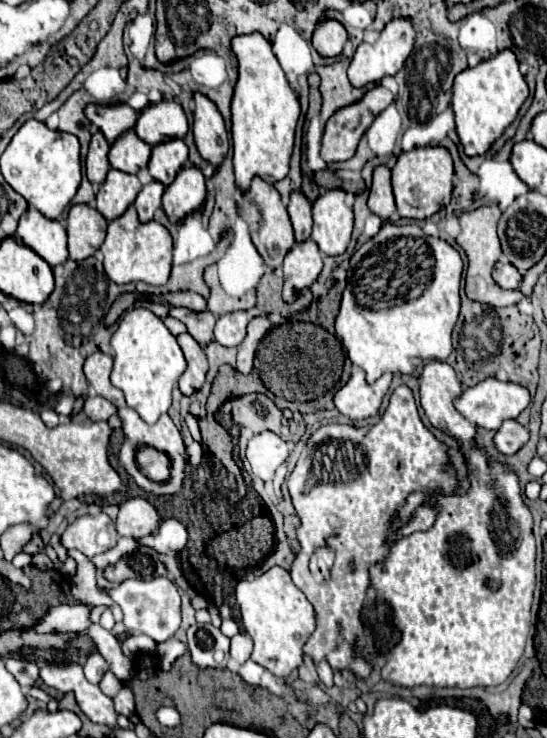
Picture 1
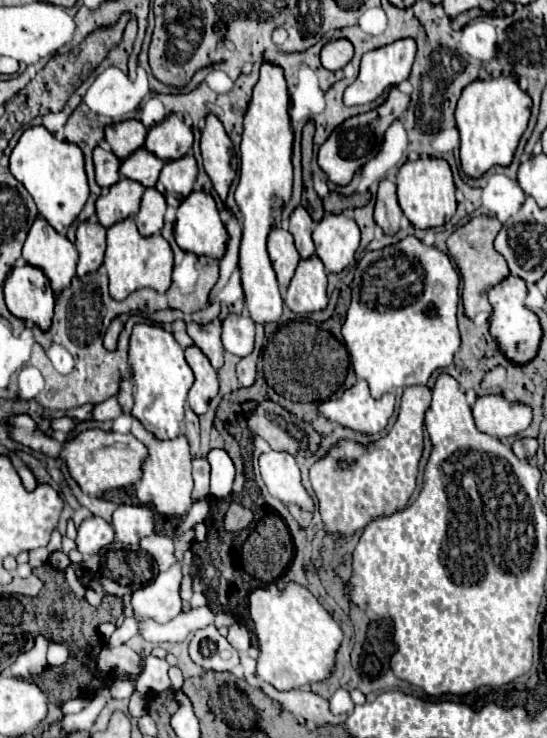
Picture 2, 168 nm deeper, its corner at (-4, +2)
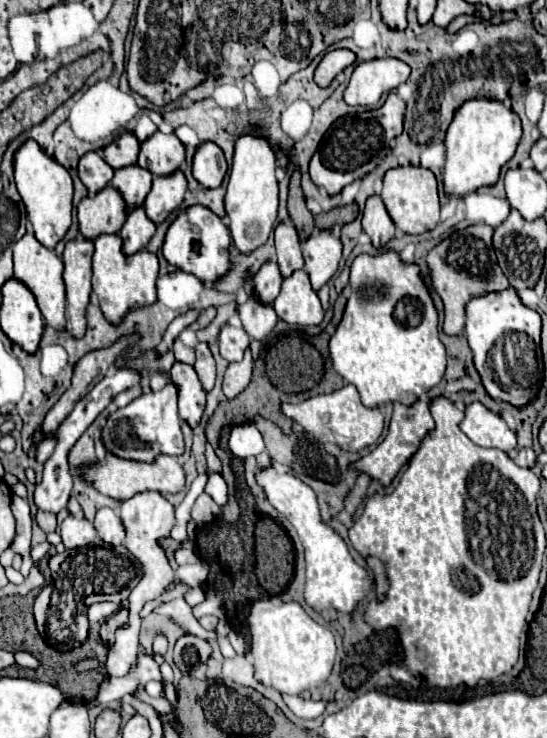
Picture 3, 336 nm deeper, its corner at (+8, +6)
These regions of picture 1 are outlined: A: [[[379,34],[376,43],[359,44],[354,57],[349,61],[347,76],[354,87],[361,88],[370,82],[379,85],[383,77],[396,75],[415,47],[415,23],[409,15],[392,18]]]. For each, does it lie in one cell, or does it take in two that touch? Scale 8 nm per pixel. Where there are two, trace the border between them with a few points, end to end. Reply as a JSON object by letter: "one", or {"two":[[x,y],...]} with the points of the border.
{"A":"one"}

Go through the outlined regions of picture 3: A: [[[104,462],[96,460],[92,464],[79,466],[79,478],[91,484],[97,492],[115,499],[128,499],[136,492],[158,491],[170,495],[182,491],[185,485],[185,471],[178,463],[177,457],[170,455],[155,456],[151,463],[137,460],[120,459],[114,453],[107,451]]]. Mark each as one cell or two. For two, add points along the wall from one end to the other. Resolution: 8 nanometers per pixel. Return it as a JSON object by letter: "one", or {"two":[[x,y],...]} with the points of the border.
{"A":"one"}

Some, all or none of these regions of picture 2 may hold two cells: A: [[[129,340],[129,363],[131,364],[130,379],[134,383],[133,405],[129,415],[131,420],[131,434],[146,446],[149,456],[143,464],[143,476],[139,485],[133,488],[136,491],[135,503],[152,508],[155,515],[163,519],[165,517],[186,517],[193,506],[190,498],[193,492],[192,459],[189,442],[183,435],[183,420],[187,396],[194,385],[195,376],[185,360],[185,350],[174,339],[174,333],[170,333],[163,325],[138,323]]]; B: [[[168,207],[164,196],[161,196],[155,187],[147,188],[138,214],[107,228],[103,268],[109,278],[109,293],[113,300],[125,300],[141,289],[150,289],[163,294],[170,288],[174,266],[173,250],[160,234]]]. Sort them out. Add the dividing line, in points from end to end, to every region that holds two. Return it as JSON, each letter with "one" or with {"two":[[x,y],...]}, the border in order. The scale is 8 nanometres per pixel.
{"A":{"two":[[132,418],[154,438],[171,439],[180,434],[182,435]]},"B":{"two":[[133,218],[137,231],[143,237],[156,233],[159,234]]}}

